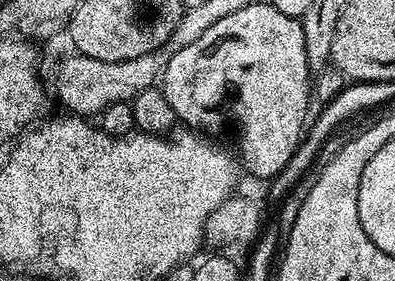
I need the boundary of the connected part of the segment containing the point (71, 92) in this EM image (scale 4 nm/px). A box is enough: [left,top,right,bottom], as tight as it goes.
[55,53,161,117]

